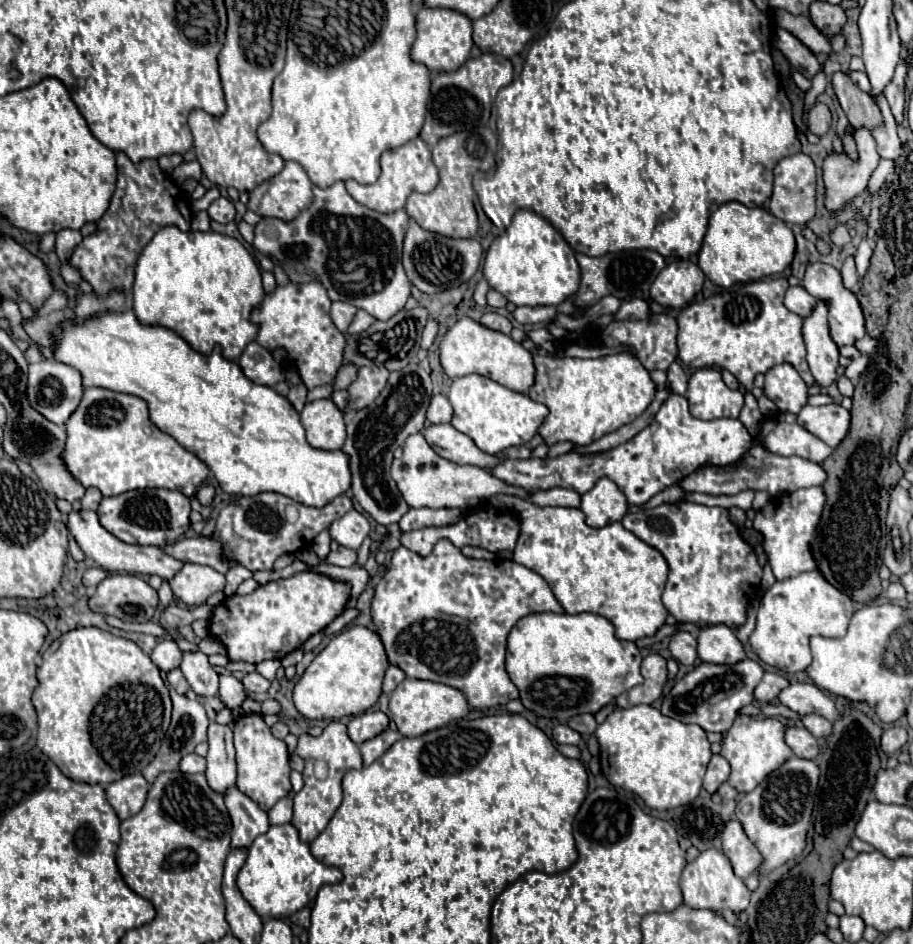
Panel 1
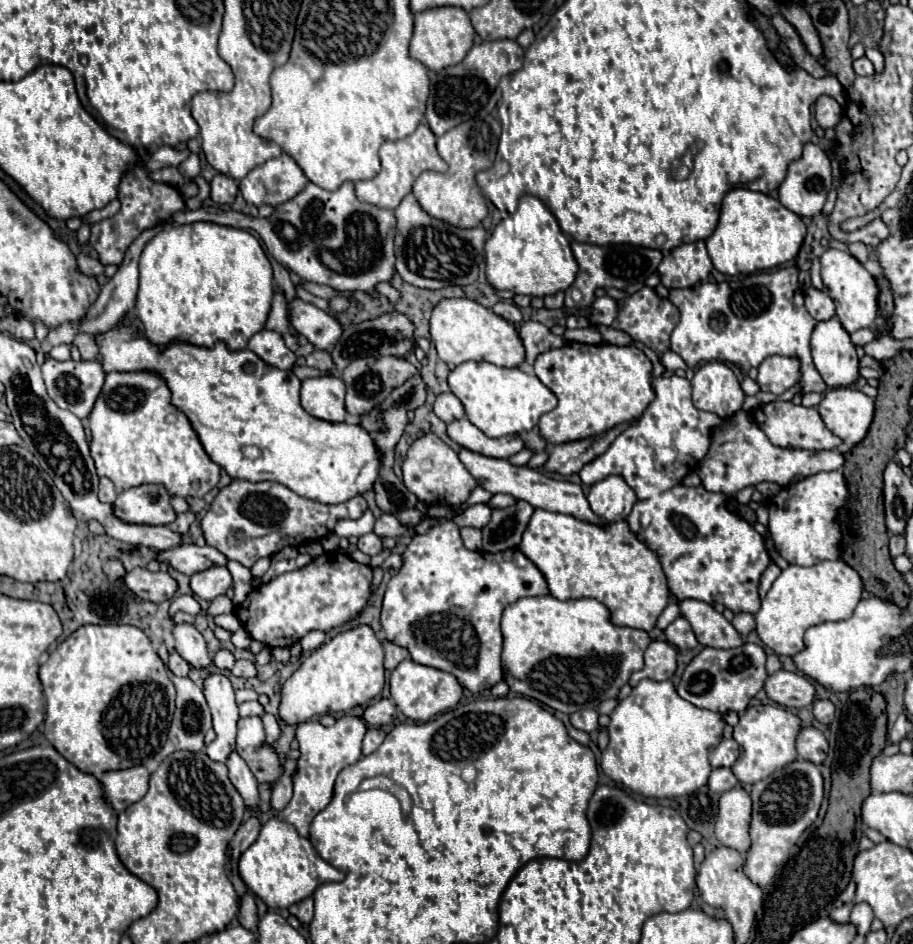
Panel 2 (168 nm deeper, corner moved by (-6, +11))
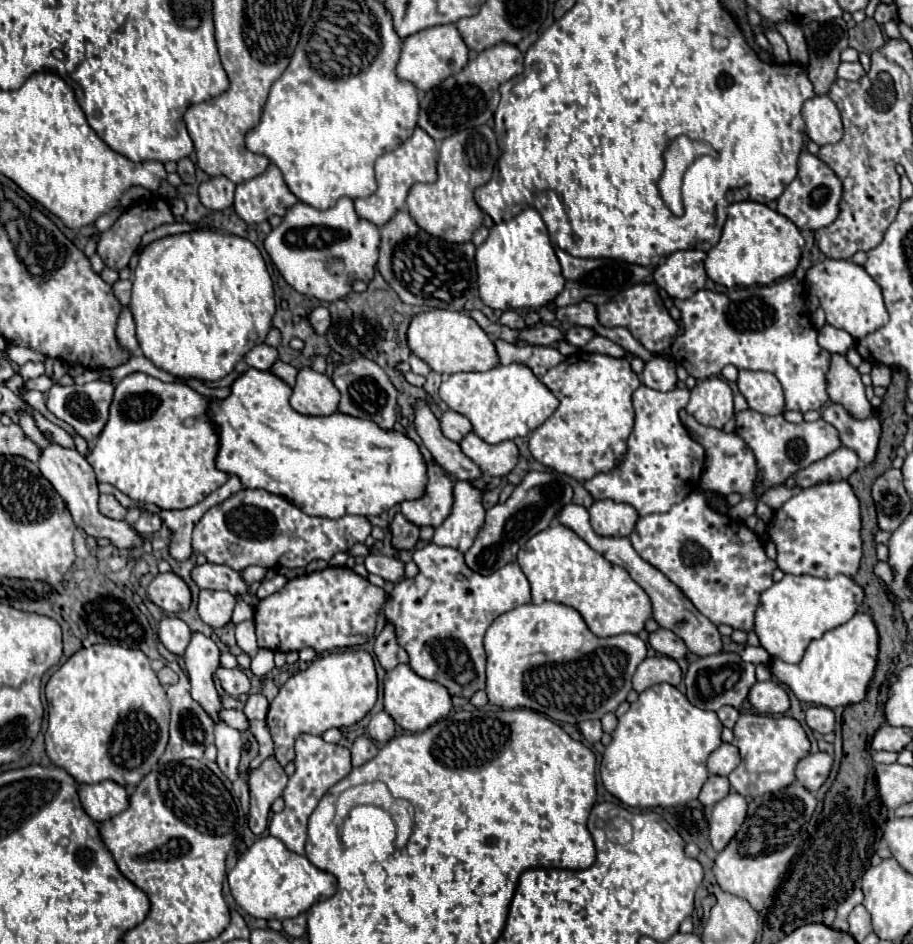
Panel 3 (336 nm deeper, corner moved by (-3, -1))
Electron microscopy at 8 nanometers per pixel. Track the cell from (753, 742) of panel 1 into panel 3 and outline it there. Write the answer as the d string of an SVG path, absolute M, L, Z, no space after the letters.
M741 714L735 728L733 744L739 748L747 774L729 774L729 784L745 798L757 798L781 790L795 780L795 764L809 754L809 740L795 718Z

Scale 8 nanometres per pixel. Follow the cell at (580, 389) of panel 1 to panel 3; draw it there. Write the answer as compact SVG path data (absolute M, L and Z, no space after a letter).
M579 350L577 354L567 356L559 366L549 368L541 382L553 392L559 400L559 408L547 418L537 430L529 436L529 450L535 460L541 464L555 468L561 474L567 474L579 482L593 478L599 472L609 472L615 466L615 460L627 452L627 438L633 432L633 392L641 386L639 376L633 372L627 358L613 358L605 354L589 354Z

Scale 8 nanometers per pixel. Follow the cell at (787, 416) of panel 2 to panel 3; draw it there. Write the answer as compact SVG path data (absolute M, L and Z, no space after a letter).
M743 410L743 412L737 414L735 432L755 452L759 474L761 474L761 482L755 488L757 496L767 486L785 484L795 472L799 472L803 468L807 468L809 464L829 456L831 452L835 452L841 446L837 430L831 424L823 422L821 418L817 422L791 424L781 414L769 416L769 414L761 414L761 412L755 412L755 410Z

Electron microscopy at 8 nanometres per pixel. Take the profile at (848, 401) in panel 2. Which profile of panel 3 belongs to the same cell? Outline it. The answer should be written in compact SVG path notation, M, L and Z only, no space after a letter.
M831 404L823 410L821 418L837 428L841 444L857 452L861 462L867 462L867 464L873 462L879 434L881 434L881 426L875 416L865 420L853 418L840 404Z

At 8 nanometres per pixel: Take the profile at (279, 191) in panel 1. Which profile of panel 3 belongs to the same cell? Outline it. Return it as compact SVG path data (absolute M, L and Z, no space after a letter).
M271 164L261 176L247 180L235 190L235 212L249 224L265 222L271 216L283 216L297 196L289 192L281 170Z

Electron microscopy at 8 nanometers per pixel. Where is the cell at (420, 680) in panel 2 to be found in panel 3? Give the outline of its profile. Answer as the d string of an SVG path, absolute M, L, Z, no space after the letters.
M399 664L397 668L387 672L383 702L385 702L385 712L395 720L395 724L399 724L403 730L409 732L423 732L425 728L433 726L437 720L445 718L453 708L451 694L447 692L447 688L433 680L417 676L409 668L409 664Z

